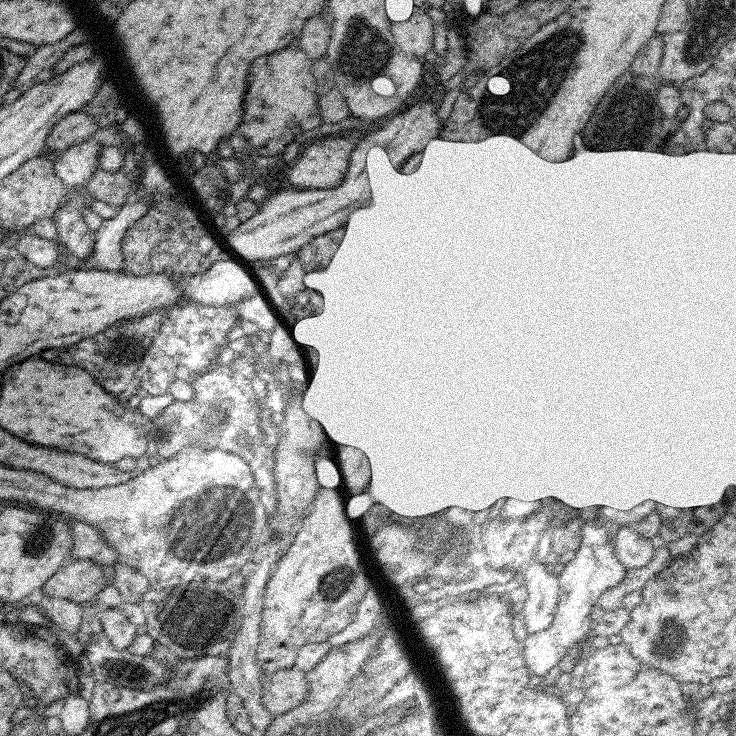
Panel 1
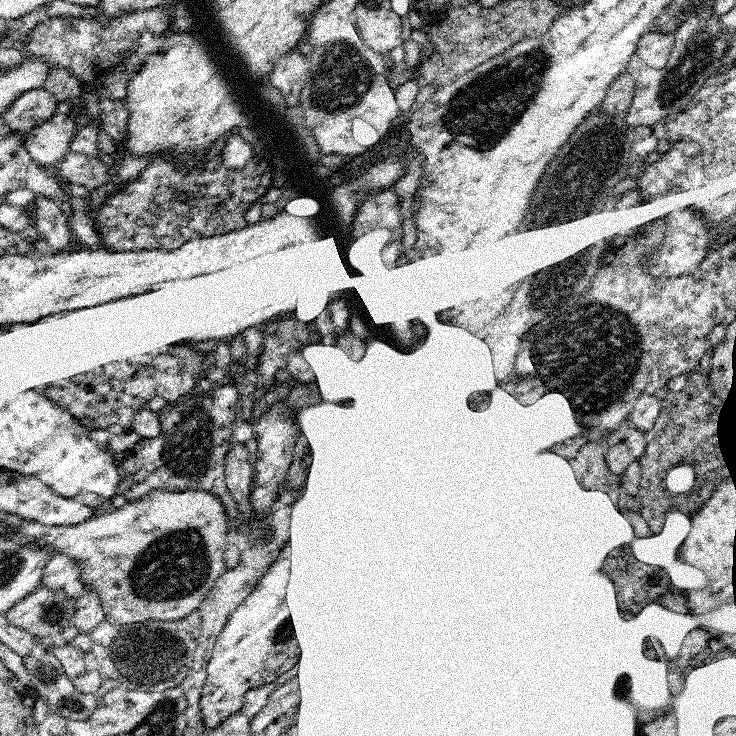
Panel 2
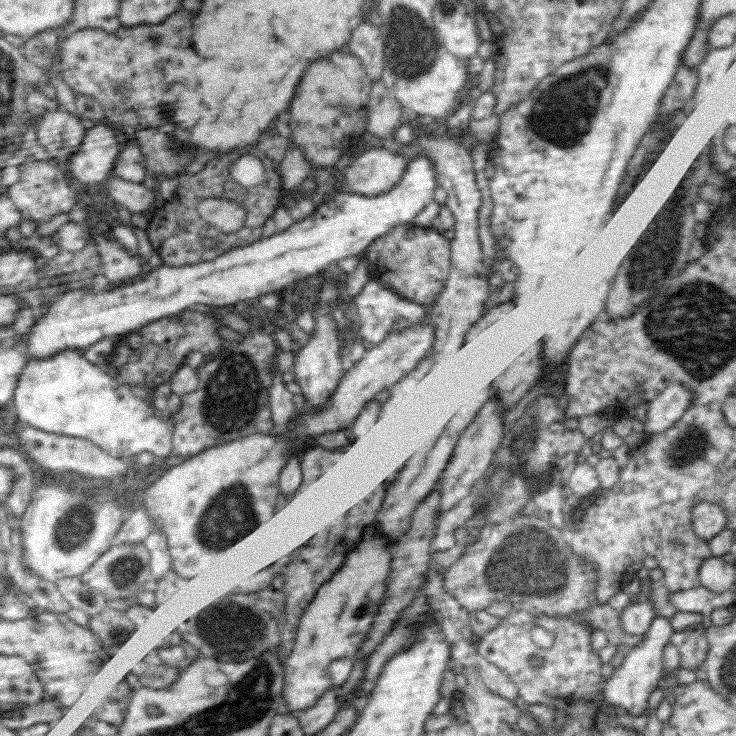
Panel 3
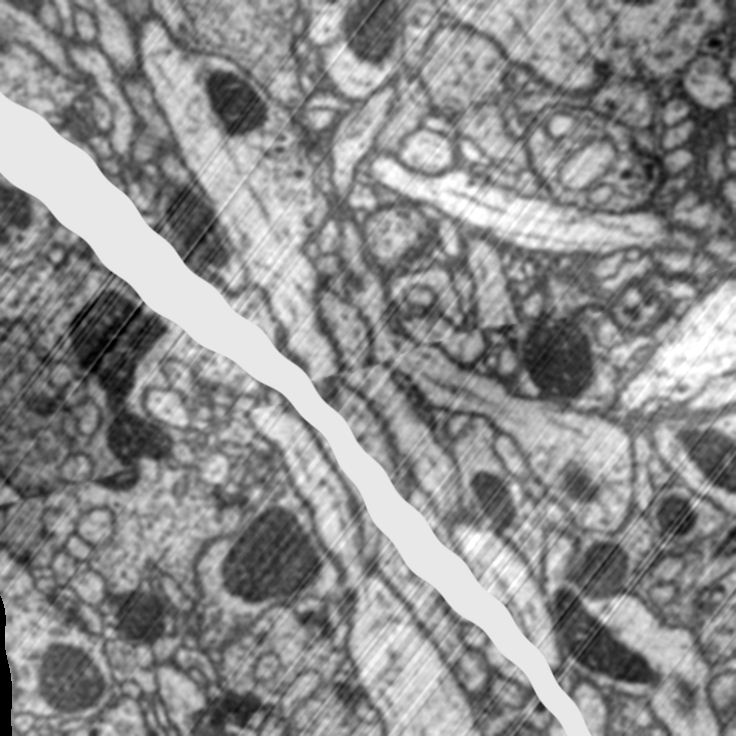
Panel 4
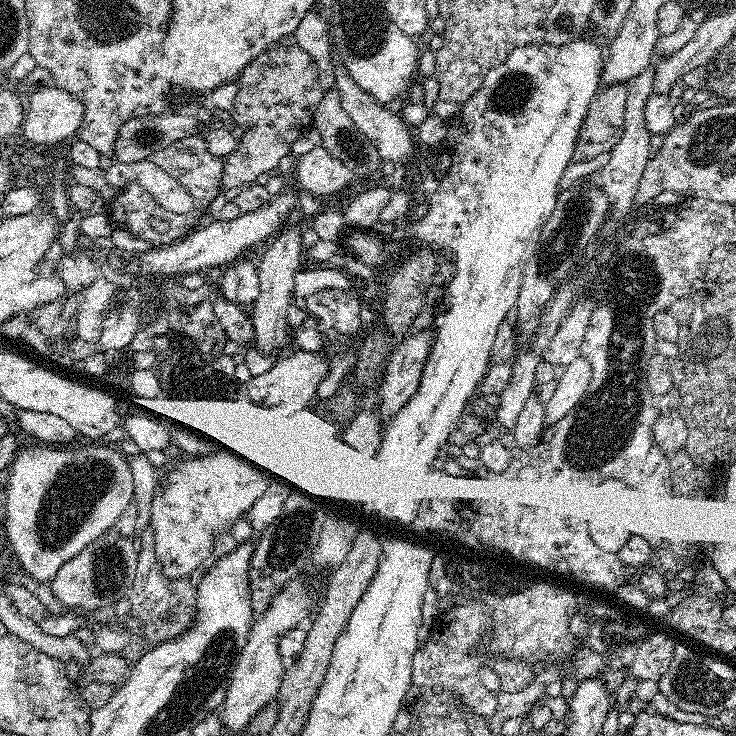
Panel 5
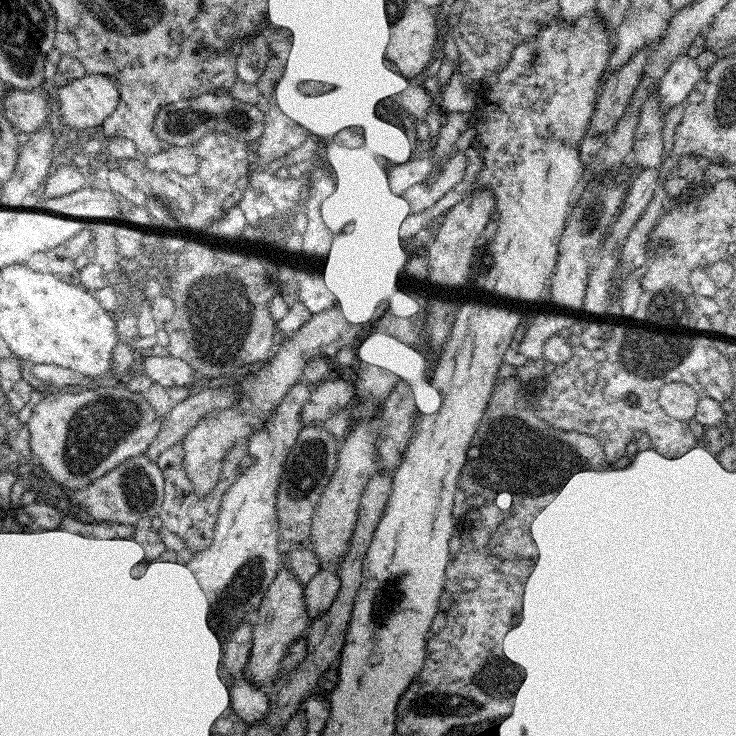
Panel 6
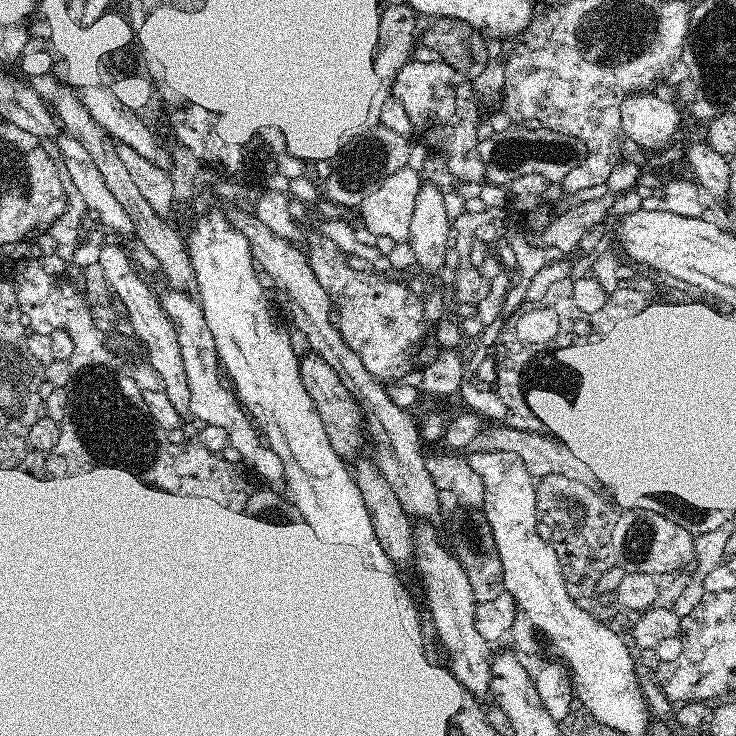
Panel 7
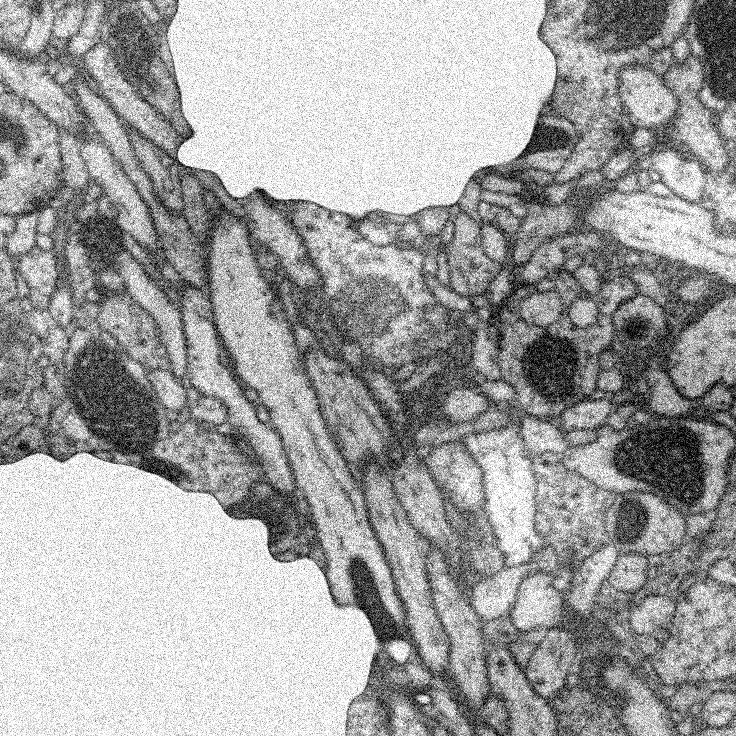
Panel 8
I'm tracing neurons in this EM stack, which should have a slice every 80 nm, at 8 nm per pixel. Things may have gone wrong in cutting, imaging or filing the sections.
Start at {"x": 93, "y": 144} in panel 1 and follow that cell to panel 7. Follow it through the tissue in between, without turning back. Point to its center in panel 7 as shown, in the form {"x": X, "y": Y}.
{"x": 654, "y": 124}

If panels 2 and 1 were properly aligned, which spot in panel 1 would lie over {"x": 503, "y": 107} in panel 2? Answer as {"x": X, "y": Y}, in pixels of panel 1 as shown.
{"x": 530, "y": 99}

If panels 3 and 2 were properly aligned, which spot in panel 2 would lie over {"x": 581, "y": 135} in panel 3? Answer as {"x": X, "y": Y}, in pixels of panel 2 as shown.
{"x": 499, "y": 138}

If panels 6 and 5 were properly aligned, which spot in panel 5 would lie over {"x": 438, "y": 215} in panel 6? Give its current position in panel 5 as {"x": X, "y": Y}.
{"x": 400, "y": 248}

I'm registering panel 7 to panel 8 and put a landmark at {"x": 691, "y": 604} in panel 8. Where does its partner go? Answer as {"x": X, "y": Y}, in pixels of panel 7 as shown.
{"x": 698, "y": 616}

